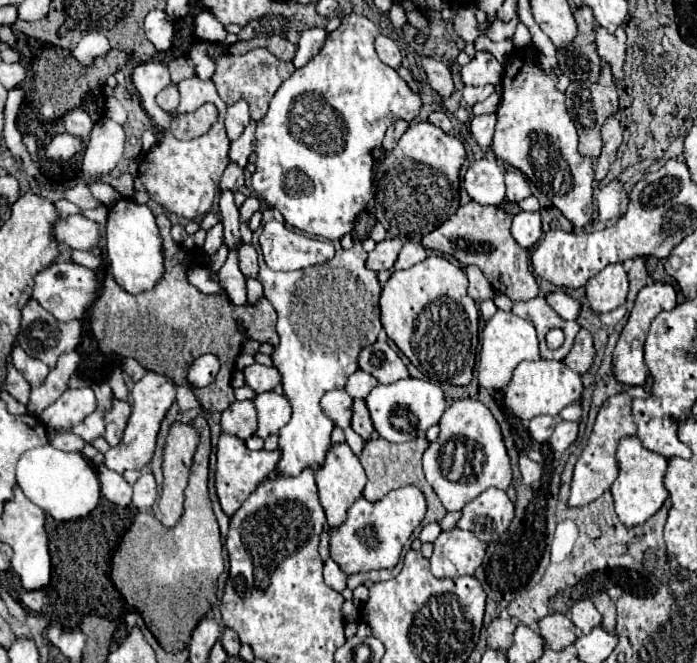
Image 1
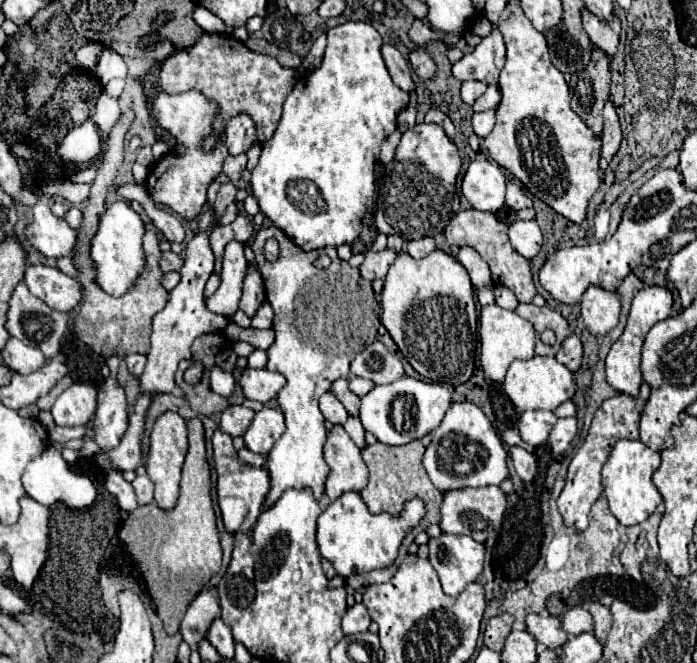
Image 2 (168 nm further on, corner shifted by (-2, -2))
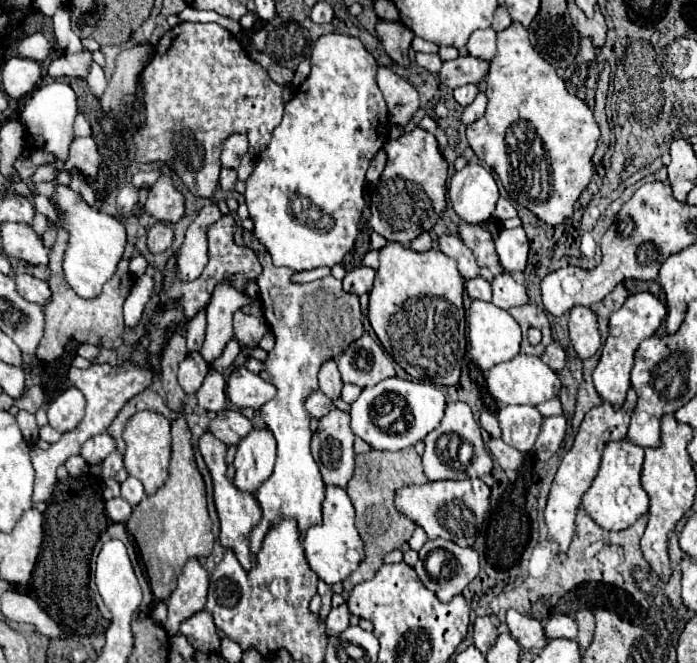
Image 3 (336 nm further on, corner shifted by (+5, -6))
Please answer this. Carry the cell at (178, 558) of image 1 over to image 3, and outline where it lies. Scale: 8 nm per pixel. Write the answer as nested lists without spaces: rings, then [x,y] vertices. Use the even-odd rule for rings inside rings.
[[[183,417],[171,421],[171,463],[169,477],[159,491],[147,495],[135,509],[127,523],[127,531],[133,535],[143,565],[147,569],[147,577],[155,595],[155,601],[167,599],[177,585],[177,575],[185,559],[189,557],[207,557],[213,549],[213,533],[211,533],[211,517],[207,513],[205,503],[205,483],[197,469],[193,447],[191,447],[191,431]]]

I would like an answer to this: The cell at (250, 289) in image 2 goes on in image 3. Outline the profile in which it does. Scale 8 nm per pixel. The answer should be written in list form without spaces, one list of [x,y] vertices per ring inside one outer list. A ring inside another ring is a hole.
[[[241,311],[235,313],[233,327],[235,327],[235,339],[239,341],[241,347],[257,347],[261,337],[267,333],[267,323],[263,319],[245,315]]]

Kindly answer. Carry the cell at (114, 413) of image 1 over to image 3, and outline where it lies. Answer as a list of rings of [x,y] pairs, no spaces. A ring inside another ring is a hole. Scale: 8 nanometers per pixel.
[[[101,433],[101,435],[95,435],[93,439],[85,441],[83,447],[81,447],[81,457],[89,463],[89,465],[95,465],[99,463],[101,459],[105,459],[109,453],[115,451],[115,441],[109,433]]]

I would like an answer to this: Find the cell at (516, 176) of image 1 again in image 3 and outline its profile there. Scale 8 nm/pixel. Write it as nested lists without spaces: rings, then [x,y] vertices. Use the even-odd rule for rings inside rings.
[[[499,199],[497,201],[497,207],[495,207],[495,213],[493,213],[497,219],[501,219],[501,221],[505,221],[505,219],[511,219],[511,217],[517,217],[517,211],[515,211],[515,207],[507,201],[507,199]]]

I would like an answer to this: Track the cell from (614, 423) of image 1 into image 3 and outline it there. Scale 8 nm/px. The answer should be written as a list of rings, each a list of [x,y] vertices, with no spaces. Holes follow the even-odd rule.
[[[601,403],[597,407],[593,407],[591,411],[587,411],[573,447],[569,449],[569,453],[563,457],[557,475],[553,479],[551,485],[551,493],[547,499],[547,507],[545,507],[545,523],[547,523],[547,539],[559,543],[559,551],[565,553],[569,547],[569,539],[573,537],[575,531],[575,515],[577,515],[577,507],[585,495],[585,491],[591,487],[597,471],[599,471],[599,463],[601,463],[601,455],[603,449],[609,441],[619,441],[625,437],[627,433],[627,425],[629,425],[630,416],[621,408],[613,409],[611,403]]]

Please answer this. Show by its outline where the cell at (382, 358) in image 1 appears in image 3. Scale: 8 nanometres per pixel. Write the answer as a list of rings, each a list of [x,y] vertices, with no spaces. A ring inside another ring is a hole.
[[[363,333],[341,353],[337,367],[343,383],[353,383],[359,387],[377,385],[379,381],[395,375],[393,359],[367,333]]]

